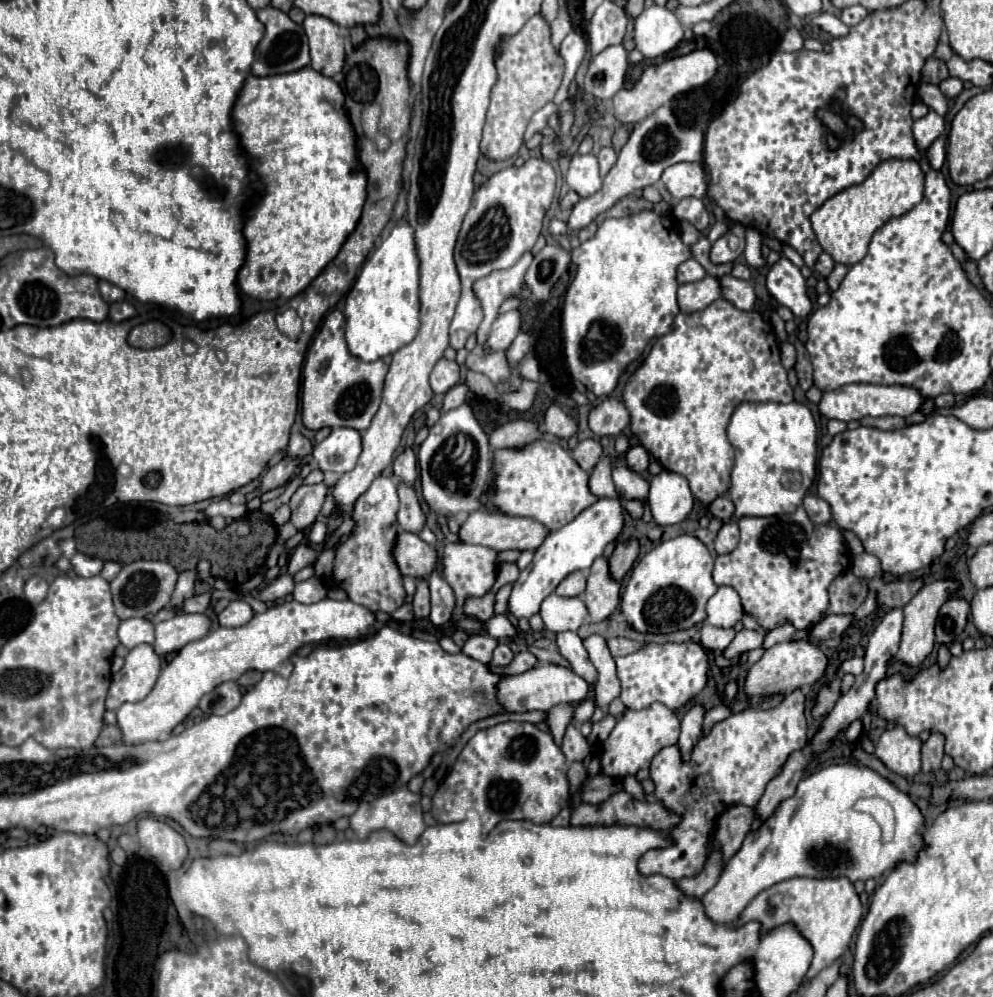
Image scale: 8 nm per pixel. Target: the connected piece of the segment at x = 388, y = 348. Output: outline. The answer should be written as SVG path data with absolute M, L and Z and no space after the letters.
M401 220L369 254L345 300L345 338L353 356L375 362L409 344L419 332L419 258L411 224Z

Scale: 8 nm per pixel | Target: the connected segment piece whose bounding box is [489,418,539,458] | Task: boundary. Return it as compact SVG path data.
M512 419L499 426L489 436L491 458L493 448L523 448L539 438L539 428L529 420Z

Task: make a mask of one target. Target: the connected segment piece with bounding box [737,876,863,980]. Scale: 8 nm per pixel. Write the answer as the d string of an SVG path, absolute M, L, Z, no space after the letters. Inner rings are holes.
M845 876L841 878L791 878L757 894L749 902L749 906L743 910L737 924L757 920L761 922L763 930L771 930L785 922L795 924L797 930L803 932L803 936L811 942L815 950L813 964L807 972L807 980L811 980L825 966L829 966L833 960L837 960L845 952L855 928L861 922L861 916L863 916L863 908L861 908L859 896L855 892L855 886Z

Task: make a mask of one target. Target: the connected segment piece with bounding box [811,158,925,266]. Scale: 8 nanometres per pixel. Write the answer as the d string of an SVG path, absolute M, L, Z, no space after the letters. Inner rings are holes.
M891 158L879 162L875 170L855 186L849 186L831 196L819 210L811 214L813 232L821 248L835 260L847 266L857 264L867 254L871 236L877 228L887 224L891 218L907 214L915 204L923 200L925 174L917 160Z

